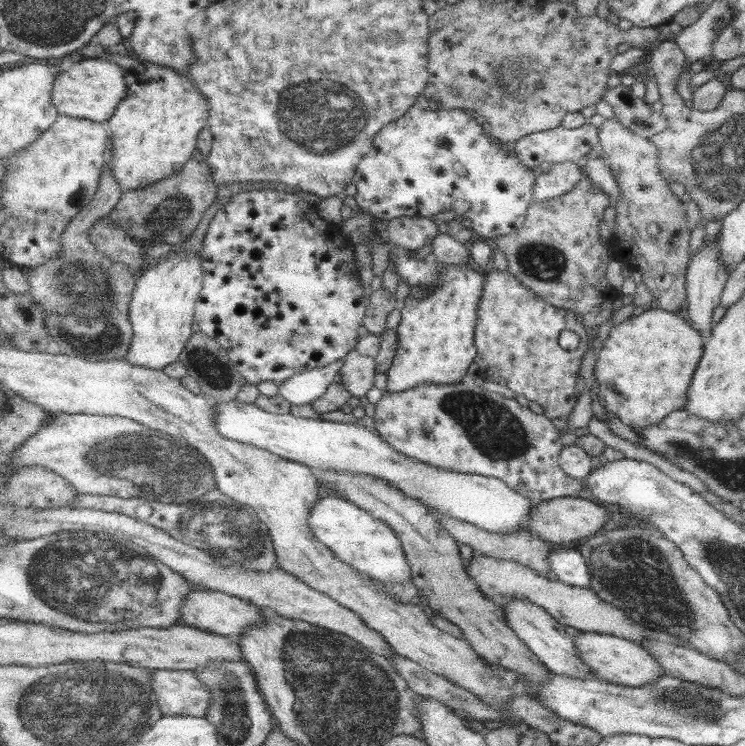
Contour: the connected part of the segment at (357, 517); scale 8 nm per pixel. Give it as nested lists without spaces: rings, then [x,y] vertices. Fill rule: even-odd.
[[[323,491],[310,516],[310,526],[316,536],[345,560],[372,579],[387,583],[411,583],[413,568],[402,540],[384,519],[374,518],[348,498]]]

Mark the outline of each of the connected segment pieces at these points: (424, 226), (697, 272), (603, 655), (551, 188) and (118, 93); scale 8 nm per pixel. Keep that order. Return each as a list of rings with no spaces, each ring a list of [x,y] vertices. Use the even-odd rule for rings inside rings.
[[[404,216],[387,222],[384,239],[404,249],[418,251],[432,245],[440,235],[438,222],[424,216]]]
[[[716,237],[696,252],[696,257],[689,261],[686,272],[686,306],[684,310],[687,310],[691,325],[704,336],[713,327],[712,313],[721,305],[722,292],[729,274],[729,271],[722,266],[722,262],[718,260],[718,255],[720,255],[720,248],[718,248]]]
[[[584,630],[576,640],[584,662],[588,663],[594,676],[602,680],[622,686],[642,686],[658,680],[664,673],[660,663],[644,646],[628,639]]]
[[[560,162],[540,166],[543,174],[538,177],[535,198],[538,201],[552,200],[572,192],[578,183],[586,178],[584,163]]]
[[[110,58],[83,59],[59,76],[53,92],[53,103],[61,113],[106,125],[128,96],[130,83],[129,72]]]

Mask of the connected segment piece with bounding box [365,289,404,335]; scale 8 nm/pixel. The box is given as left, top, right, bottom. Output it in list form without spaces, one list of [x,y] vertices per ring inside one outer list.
[[[384,290],[372,293],[368,315],[365,318],[365,326],[371,334],[383,335],[388,329],[388,316],[394,310],[402,309],[401,302],[396,300],[395,294],[389,294]]]

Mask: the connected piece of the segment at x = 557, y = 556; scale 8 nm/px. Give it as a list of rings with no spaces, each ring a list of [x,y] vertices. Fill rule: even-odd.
[[[561,549],[549,556],[552,576],[572,586],[591,588],[588,559],[581,551]]]

